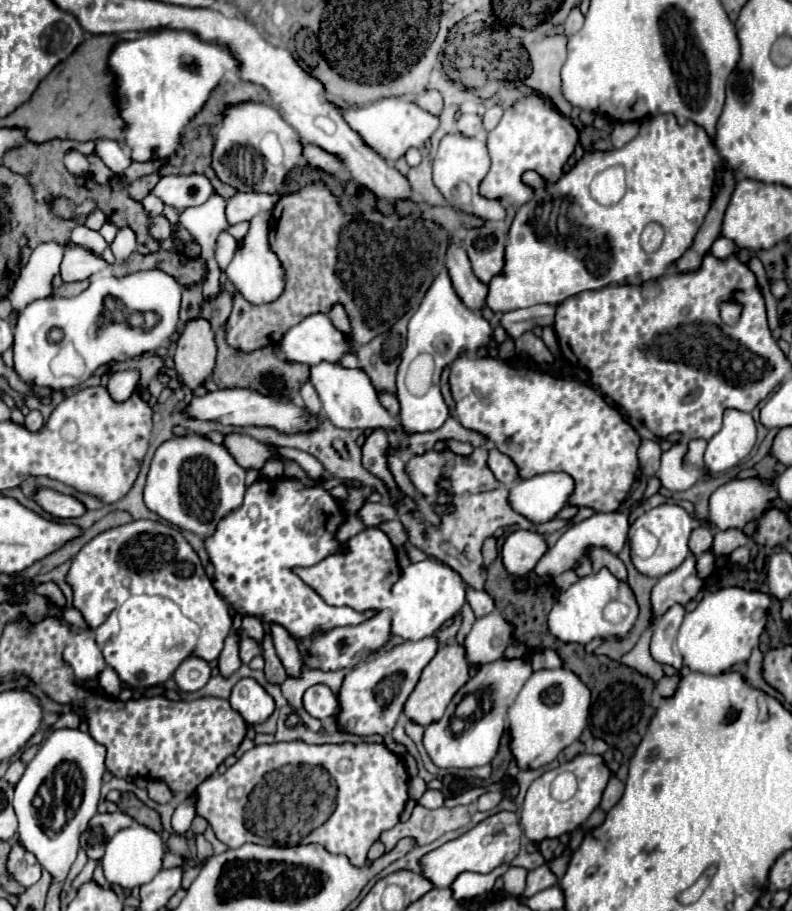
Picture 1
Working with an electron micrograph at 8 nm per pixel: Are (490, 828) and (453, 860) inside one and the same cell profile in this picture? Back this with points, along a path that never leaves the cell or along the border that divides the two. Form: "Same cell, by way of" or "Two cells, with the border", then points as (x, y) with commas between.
Same cell, by way of (475, 838), (463, 854)

